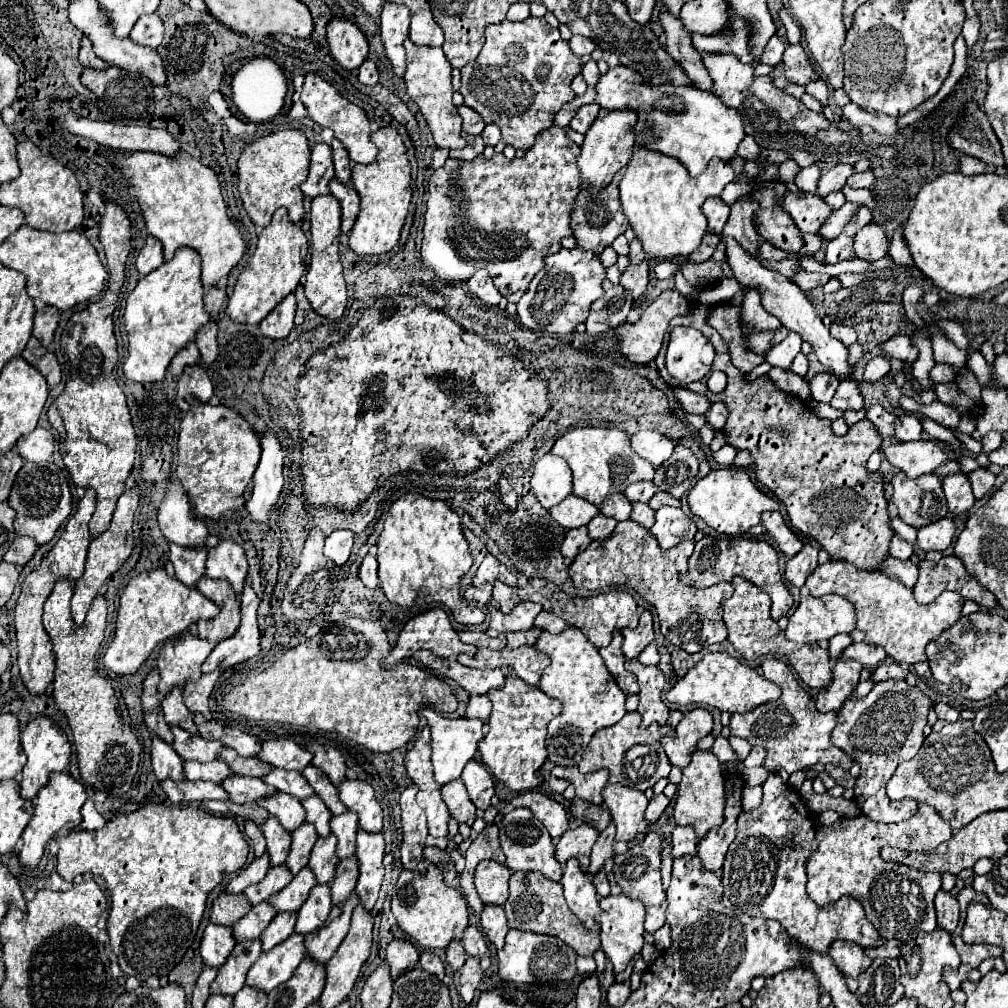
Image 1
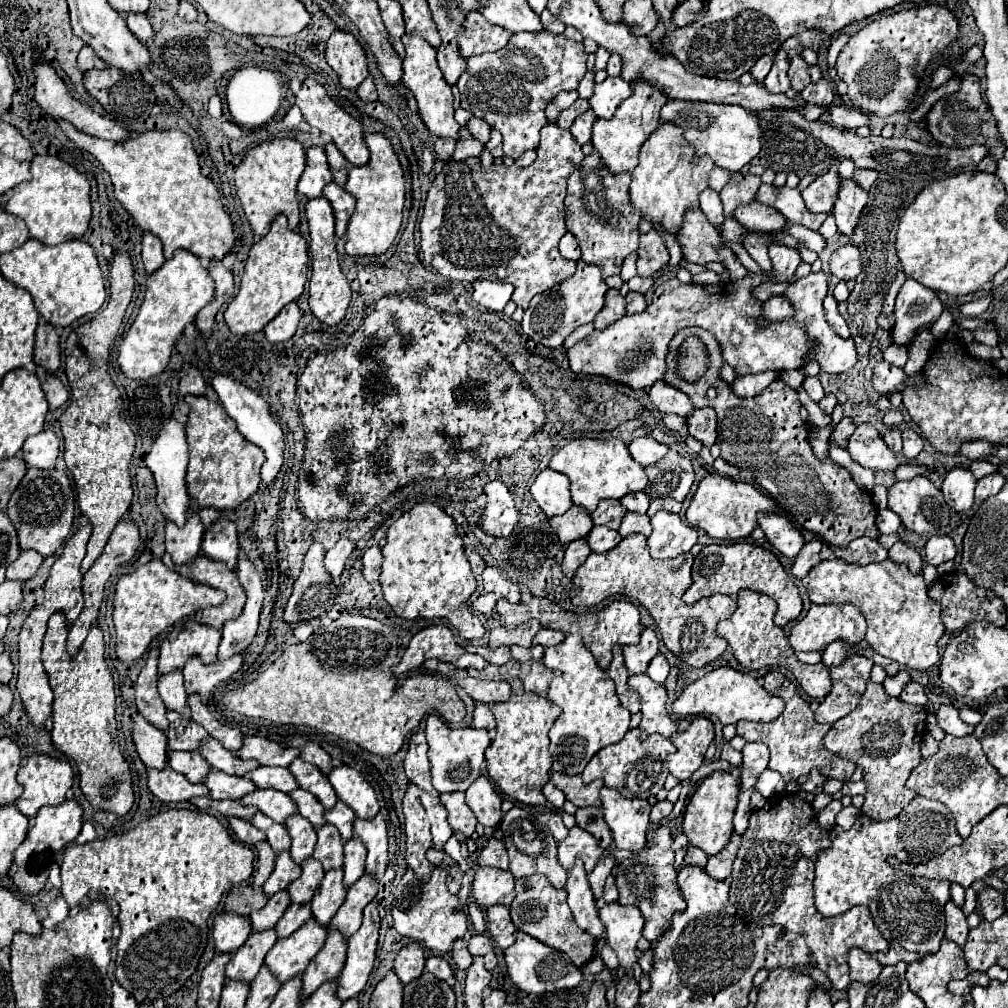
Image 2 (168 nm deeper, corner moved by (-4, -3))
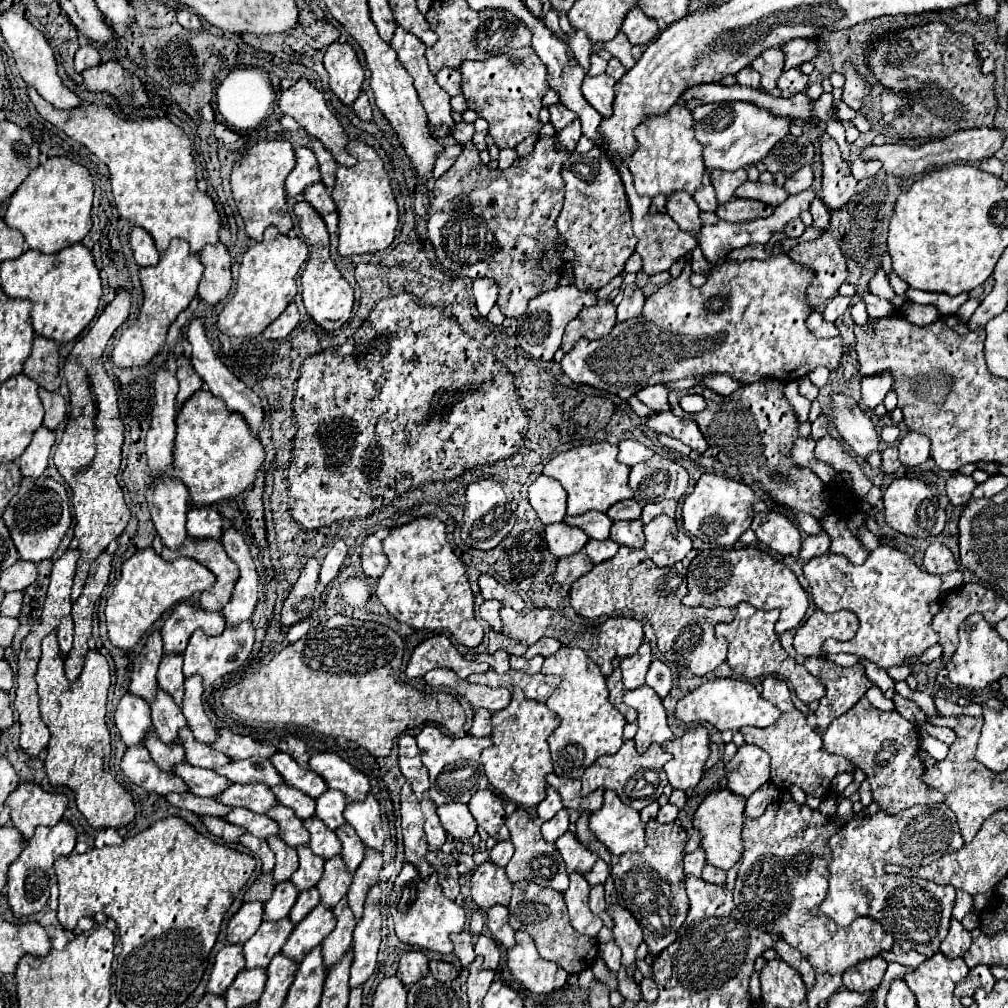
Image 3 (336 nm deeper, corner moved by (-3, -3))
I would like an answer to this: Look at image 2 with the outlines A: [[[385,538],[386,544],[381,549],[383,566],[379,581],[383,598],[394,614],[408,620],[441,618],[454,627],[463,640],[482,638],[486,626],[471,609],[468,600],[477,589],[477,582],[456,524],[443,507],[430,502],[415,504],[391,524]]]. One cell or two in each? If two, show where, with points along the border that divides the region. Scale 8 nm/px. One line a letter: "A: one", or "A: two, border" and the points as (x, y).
A: one

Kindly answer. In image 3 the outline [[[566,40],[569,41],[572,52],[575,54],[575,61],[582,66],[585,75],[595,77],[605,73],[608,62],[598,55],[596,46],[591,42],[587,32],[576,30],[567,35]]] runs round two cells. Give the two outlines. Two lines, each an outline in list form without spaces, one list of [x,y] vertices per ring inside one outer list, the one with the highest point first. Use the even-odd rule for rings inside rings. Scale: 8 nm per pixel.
[[[576,30],[566,36],[570,47],[575,54],[575,61],[584,69],[585,75],[589,73],[591,68],[591,55],[596,46],[591,42],[587,32],[583,30]]]
[[[593,50],[591,55],[591,68],[589,69],[589,73],[587,75],[590,76],[600,76],[600,74],[605,73],[607,70],[608,62],[601,58],[596,50]]]

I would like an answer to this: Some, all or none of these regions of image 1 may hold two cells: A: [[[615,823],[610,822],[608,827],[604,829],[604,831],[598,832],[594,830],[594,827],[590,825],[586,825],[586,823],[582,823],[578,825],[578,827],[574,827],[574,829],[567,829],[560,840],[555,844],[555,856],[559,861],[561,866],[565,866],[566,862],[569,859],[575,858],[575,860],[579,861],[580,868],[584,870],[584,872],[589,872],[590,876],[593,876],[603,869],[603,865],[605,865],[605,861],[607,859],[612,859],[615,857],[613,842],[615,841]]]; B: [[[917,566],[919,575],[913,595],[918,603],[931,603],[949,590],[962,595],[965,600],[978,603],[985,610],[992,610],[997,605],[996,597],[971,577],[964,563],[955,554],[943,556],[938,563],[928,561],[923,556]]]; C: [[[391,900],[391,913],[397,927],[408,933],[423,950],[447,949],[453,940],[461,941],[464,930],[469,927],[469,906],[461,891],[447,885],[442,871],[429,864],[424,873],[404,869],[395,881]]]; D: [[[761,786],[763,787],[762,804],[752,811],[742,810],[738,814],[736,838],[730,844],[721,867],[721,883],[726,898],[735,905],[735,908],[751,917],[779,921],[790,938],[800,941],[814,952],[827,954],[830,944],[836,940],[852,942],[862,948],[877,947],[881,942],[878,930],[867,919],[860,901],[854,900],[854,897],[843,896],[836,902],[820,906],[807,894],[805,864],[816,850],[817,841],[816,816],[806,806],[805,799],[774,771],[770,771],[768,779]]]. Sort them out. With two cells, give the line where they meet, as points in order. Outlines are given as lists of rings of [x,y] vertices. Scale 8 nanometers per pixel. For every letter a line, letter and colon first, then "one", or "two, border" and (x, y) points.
A: two, border (599, 832), (591, 846), (588, 871)
B: one
C: one
D: one

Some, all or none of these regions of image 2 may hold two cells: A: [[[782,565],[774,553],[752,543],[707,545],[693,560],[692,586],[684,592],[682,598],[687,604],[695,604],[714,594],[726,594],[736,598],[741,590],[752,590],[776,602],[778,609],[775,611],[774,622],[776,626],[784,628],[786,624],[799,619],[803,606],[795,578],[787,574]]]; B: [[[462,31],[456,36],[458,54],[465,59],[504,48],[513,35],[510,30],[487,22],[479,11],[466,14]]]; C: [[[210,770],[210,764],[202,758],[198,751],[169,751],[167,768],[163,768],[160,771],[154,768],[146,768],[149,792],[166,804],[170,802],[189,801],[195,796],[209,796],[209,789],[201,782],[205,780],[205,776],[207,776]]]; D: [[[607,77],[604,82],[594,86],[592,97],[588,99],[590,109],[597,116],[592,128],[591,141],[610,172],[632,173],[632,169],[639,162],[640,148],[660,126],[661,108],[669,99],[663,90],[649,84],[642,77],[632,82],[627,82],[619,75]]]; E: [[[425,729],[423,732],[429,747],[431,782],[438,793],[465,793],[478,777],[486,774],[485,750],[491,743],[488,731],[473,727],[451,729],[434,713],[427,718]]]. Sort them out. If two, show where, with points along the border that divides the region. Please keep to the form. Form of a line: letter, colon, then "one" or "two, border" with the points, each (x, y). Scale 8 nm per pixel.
A: one
B: one
C: two, border (167, 767), (178, 771), (192, 782), (200, 783)
D: two, border (631, 82), (631, 93), (613, 113), (608, 118), (597, 118)
E: one

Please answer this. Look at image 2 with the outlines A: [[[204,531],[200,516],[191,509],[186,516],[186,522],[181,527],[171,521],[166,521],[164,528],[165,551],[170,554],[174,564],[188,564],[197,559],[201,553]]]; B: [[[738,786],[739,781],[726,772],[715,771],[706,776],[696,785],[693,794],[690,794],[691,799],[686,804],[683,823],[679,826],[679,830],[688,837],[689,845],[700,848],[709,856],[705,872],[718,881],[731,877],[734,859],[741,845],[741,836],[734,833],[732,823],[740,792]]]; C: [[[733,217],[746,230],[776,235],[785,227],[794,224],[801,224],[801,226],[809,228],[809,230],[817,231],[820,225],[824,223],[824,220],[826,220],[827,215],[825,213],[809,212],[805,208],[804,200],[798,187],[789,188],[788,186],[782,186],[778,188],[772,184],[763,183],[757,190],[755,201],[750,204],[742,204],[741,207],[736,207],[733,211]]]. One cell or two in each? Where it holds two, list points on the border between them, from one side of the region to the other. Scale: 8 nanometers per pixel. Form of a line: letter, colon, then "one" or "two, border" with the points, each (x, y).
A: one
B: two, border (733, 832), (726, 845), (719, 852), (709, 856)
C: two, border (755, 201), (757, 200), (767, 206), (774, 207), (783, 216), (788, 225)

